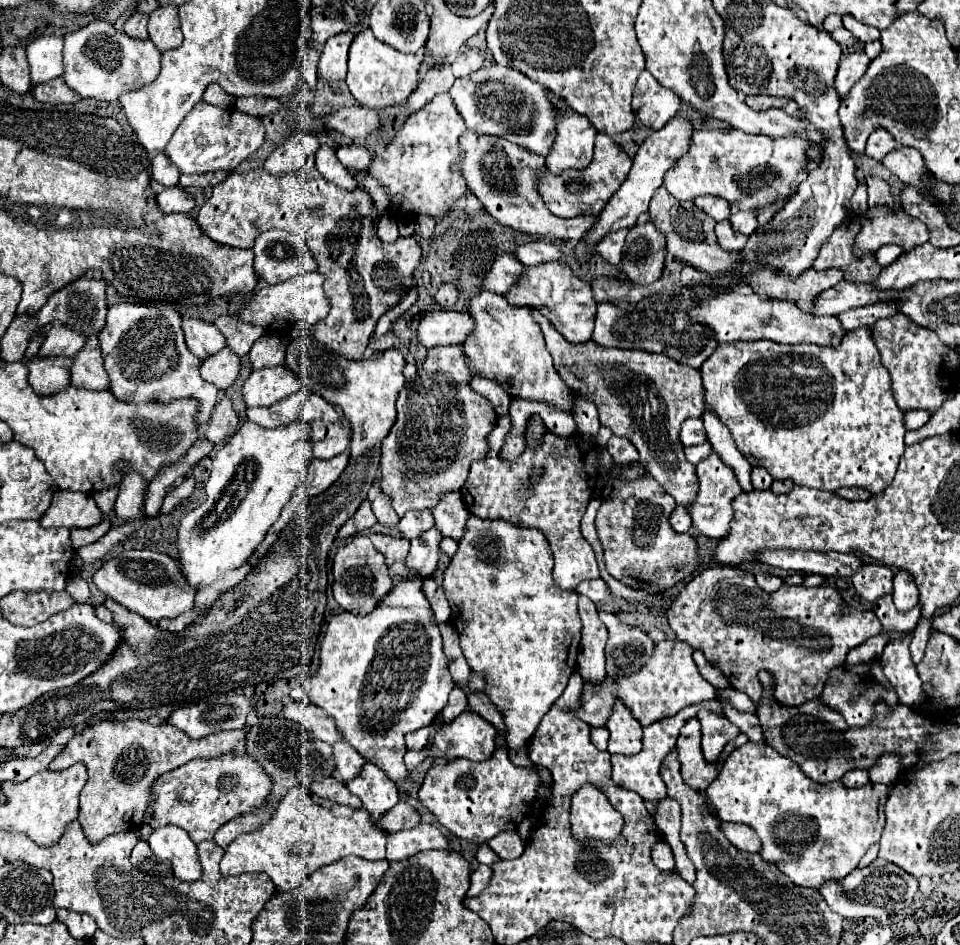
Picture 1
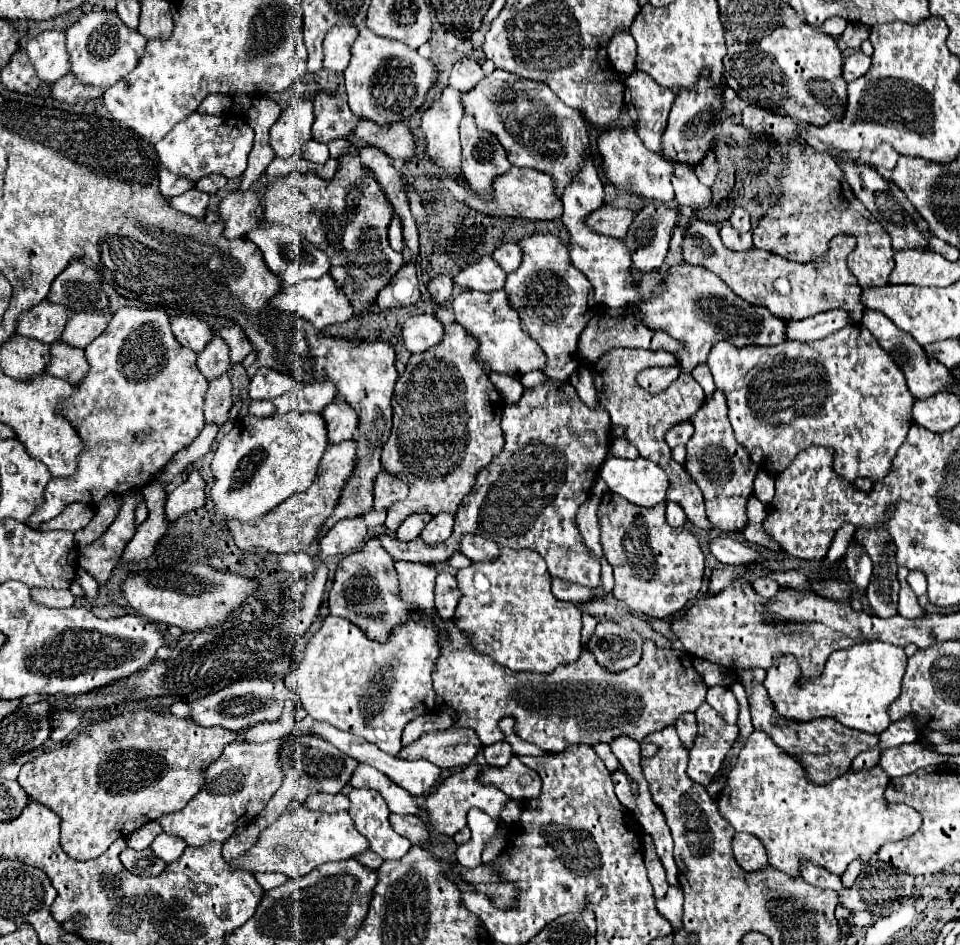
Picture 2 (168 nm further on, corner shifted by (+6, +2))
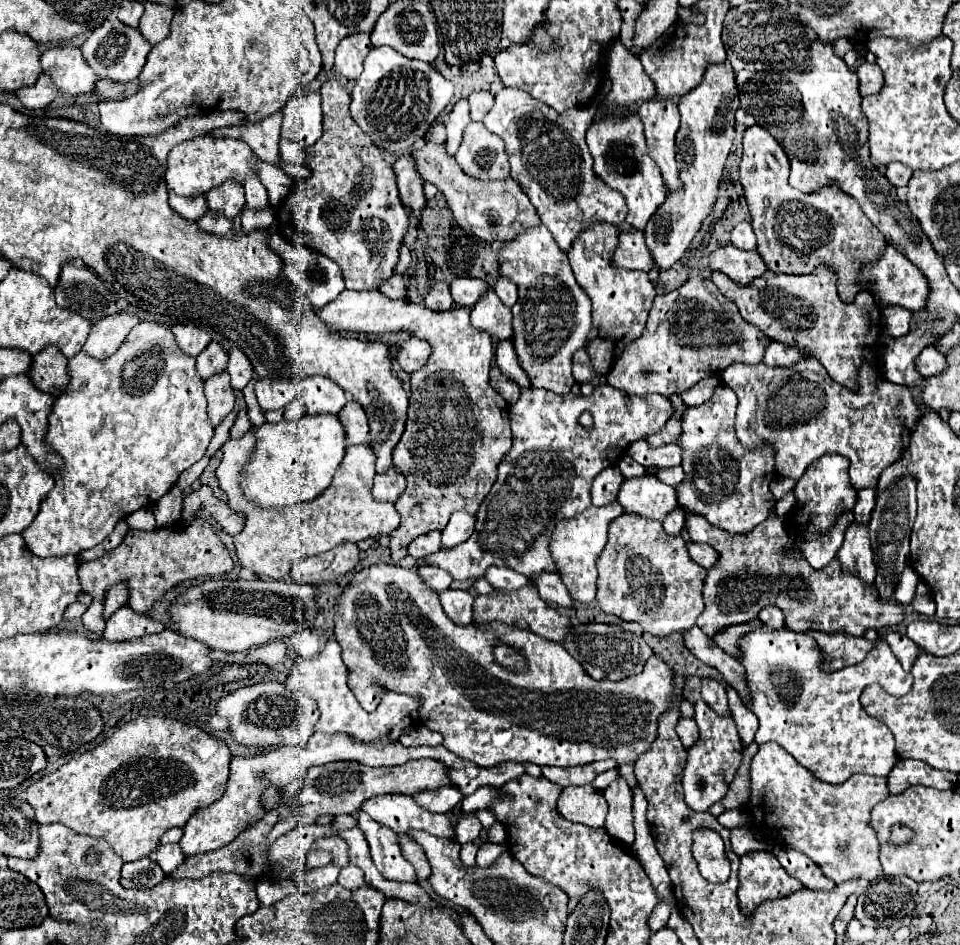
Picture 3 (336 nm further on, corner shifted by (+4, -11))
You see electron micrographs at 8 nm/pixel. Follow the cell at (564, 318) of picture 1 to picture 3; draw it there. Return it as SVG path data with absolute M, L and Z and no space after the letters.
M540 225L504 243L504 247L498 253L498 263L500 263L500 275L514 281L518 287L518 303L512 307L512 315L514 315L512 343L514 343L520 367L524 369L534 389L542 387L558 395L570 393L572 385L576 383L572 377L572 355L576 349L584 347L592 321L590 321L590 299L582 291L582 287L576 283L568 257L560 251L560 247L556 247L556 241L552 239L550 231Z

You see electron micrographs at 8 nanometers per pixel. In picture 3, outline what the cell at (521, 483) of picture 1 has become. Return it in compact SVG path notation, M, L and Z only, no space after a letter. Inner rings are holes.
M610 385L594 387L592 395L576 397L574 393L556 395L544 389L522 389L520 399L510 407L510 421L512 421L512 435L514 443L510 453L498 465L498 479L490 489L490 495L482 501L476 517L476 529L472 537L458 547L440 549L434 555L426 557L426 563L438 565L440 569L448 571L454 579L480 579L484 577L488 567L510 567L526 577L538 571L556 571L554 559L548 551L548 541L552 529L558 521L570 519L590 507L590 487L594 477L620 461L626 453L628 445L644 439L648 435L658 433L674 415L674 407L668 397L662 395L626 395ZM582 411L590 411L594 415L594 427L584 429L578 423Z

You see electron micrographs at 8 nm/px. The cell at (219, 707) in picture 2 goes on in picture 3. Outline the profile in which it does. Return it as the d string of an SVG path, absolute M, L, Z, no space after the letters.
M260 683L238 689L218 703L218 715L230 719L230 735L238 743L252 747L306 747L320 719L314 699L288 691L282 683Z

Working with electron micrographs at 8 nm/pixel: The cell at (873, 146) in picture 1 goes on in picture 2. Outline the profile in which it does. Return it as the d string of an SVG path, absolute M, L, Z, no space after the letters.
M882 144L878 146L878 150L872 150L872 166L880 168L882 172L890 172L894 166L896 166L896 160L898 160L898 152L890 146L890 144Z

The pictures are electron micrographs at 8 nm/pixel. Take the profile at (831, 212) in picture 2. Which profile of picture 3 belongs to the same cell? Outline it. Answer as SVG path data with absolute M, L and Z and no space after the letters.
M760 125L746 129L740 183L758 237L758 253L772 273L806 275L820 263L834 267L838 275L838 295L844 303L852 303L860 291L856 271L860 263L868 263L884 251L884 235L840 187L826 185L816 193L802 193L788 185L788 173L790 163L778 141Z

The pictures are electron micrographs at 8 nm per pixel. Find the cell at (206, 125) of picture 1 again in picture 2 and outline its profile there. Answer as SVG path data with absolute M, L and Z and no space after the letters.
M192 112L188 118L178 122L156 146L156 154L162 166L170 172L188 180L200 180L208 174L222 174L226 178L240 176L246 170L248 154L252 150L254 130L244 118L232 116L210 116Z

